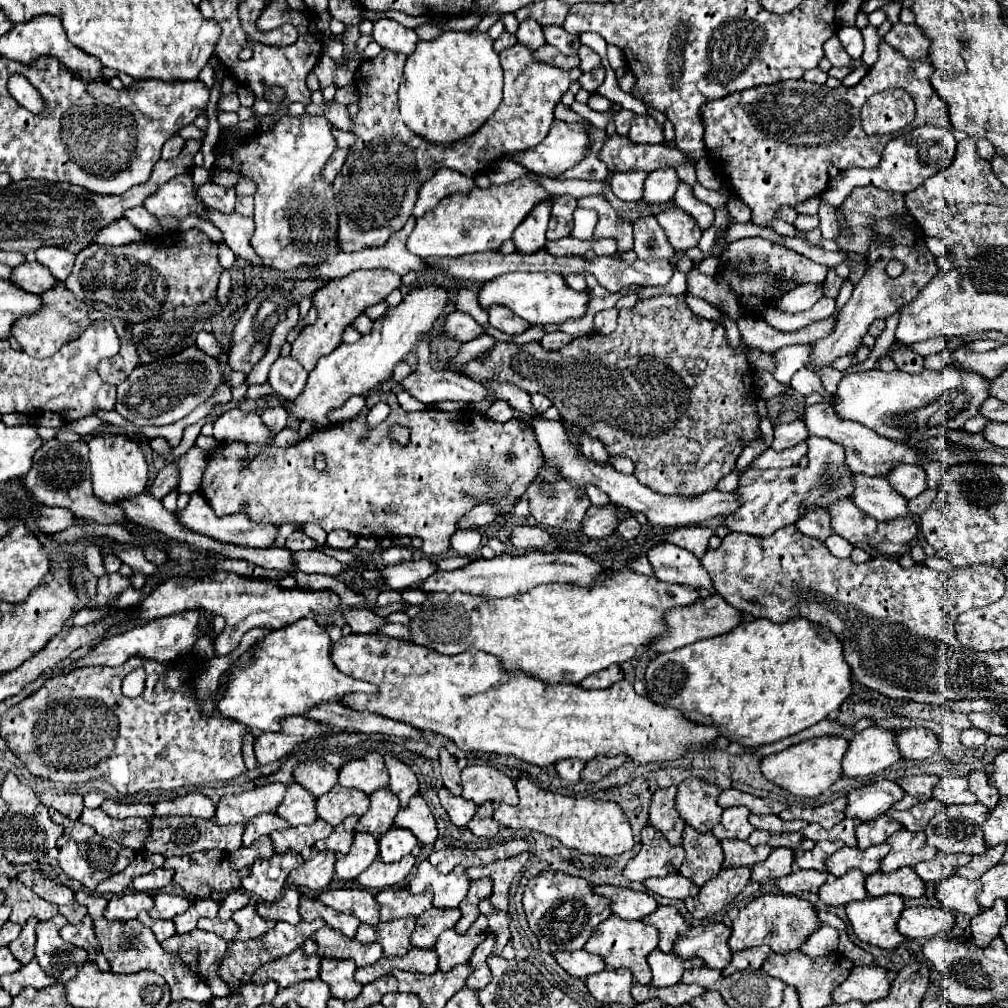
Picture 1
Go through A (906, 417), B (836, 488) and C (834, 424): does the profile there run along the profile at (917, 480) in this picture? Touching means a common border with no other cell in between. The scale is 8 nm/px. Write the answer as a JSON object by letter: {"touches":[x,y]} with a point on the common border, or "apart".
{"A":"apart","B":"apart","C":{"touches":[902,464]}}

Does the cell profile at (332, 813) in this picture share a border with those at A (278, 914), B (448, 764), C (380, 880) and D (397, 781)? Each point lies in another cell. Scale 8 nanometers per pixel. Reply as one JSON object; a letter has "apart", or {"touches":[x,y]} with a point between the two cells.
{"A":"apart","B":"apart","C":"apart","D":"apart"}

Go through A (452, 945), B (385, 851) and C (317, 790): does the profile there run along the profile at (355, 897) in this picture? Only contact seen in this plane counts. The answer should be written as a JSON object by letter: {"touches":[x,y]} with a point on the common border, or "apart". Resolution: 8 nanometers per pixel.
{"A":"apart","B":"apart","C":"apart"}

